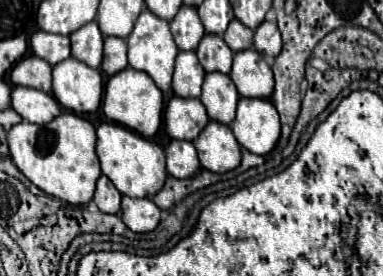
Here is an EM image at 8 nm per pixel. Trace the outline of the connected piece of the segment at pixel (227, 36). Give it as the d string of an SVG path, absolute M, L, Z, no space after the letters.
M235 18L235 20L229 22L229 28L225 30L223 40L225 40L225 44L227 44L233 52L239 52L239 50L245 50L245 48L251 48L251 46L253 46L253 30L247 28L245 24L241 24L241 22Z

